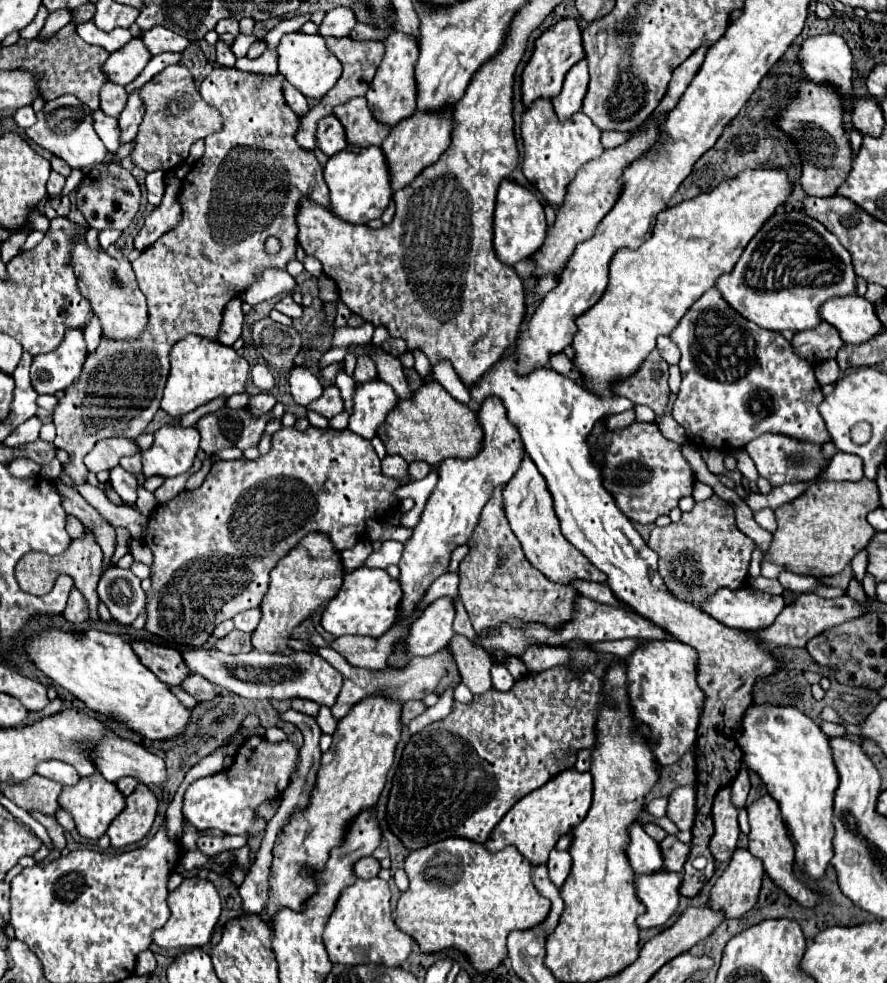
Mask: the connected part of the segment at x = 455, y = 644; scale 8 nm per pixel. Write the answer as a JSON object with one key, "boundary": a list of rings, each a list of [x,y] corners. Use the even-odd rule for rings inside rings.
{"boundary":[[[453,635],[449,647],[455,655],[455,663],[459,667],[463,683],[469,687],[473,695],[481,695],[491,689],[491,665],[493,659],[483,647],[473,647],[473,643],[463,635]]]}

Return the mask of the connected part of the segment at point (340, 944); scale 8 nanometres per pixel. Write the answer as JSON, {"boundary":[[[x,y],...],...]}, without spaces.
{"boundary":[[[379,877],[369,881],[357,879],[351,887],[347,887],[339,895],[335,911],[331,913],[323,933],[323,943],[331,963],[343,963],[343,965],[375,963],[375,965],[399,967],[409,957],[413,937],[395,927],[389,897],[391,897],[389,885]]]}

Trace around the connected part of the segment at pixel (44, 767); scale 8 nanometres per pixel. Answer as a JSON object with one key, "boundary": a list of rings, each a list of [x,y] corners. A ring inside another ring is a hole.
{"boundary":[[[43,761],[43,763],[39,763],[39,767],[35,767],[35,773],[41,777],[47,777],[51,781],[57,781],[61,785],[79,783],[77,771],[69,763],[63,763],[63,761]]]}

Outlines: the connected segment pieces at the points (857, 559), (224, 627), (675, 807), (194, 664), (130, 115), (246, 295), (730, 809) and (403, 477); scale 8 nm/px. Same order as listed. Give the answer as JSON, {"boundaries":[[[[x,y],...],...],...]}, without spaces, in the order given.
{"boundaries":[[[[865,549],[859,551],[859,553],[853,557],[851,565],[853,565],[853,573],[855,573],[855,577],[861,581],[863,575],[867,573],[867,551],[865,551]]],[[[223,621],[223,623],[219,623],[219,625],[215,627],[215,631],[213,631],[213,635],[209,637],[209,641],[207,641],[207,647],[213,647],[213,643],[215,643],[217,639],[225,637],[225,635],[227,635],[231,629],[233,629],[233,621]]],[[[677,787],[669,795],[667,817],[679,827],[679,831],[689,831],[695,819],[695,787]]],[[[191,649],[183,653],[187,667],[209,679],[211,683],[227,689],[245,699],[309,699],[319,705],[331,707],[343,687],[343,677],[317,653],[291,653],[273,655],[265,651],[249,651],[239,655],[227,655],[217,649]]],[[[137,91],[137,93],[133,93],[129,97],[127,107],[119,115],[119,129],[121,129],[121,137],[119,139],[123,139],[123,143],[129,143],[129,141],[135,139],[143,115],[145,115],[145,107],[143,107],[143,103],[139,99],[139,91]]],[[[267,267],[267,271],[257,275],[255,283],[251,283],[251,287],[247,287],[247,291],[243,291],[243,295],[239,295],[239,299],[243,303],[257,305],[265,299],[273,299],[277,295],[291,293],[293,289],[295,289],[295,279],[285,269]]],[[[723,787],[723,791],[719,791],[715,795],[713,823],[715,823],[715,833],[711,837],[709,849],[717,861],[729,861],[735,847],[737,847],[737,837],[739,837],[737,809],[731,803],[731,789],[729,787]]],[[[387,455],[387,457],[381,461],[381,471],[383,471],[383,475],[387,475],[387,477],[399,479],[403,485],[409,483],[407,463],[405,463],[403,457],[399,457],[399,455]]]]}

